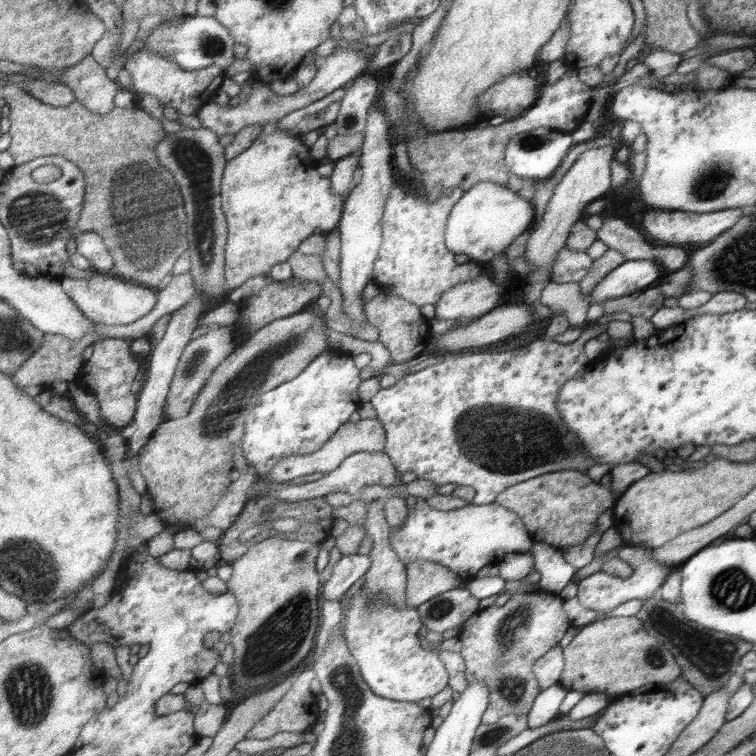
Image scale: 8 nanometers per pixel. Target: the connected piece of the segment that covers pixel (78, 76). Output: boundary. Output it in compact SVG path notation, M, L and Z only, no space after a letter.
M93 54L77 66L67 68L61 84L71 86L79 102L93 114L109 116L117 108L117 94L121 92L119 82L113 78L113 72L97 62Z

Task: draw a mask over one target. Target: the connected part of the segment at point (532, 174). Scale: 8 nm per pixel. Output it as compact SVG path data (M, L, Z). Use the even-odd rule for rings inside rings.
M537 128L533 132L521 132L517 136L513 136L507 146L505 146L505 166L525 178L533 178L533 180L545 180L549 176L553 176L553 172L557 170L557 166L561 164L561 160L565 158L565 154L569 152L569 148L573 146L573 138L569 132L557 132L553 128Z

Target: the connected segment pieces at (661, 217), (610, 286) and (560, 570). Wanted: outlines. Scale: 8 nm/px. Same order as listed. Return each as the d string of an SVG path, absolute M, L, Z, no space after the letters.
M729 208L721 212L679 212L679 210L649 210L641 218L641 228L647 238L651 238L651 244L655 246L681 246L681 244L693 244L693 242L713 242L719 234L733 228L737 220L743 216L743 208Z
M625 260L595 286L589 300L601 304L609 298L633 296L649 286L655 286L661 276L667 274L655 260Z
M535 540L531 544L533 556L533 568L539 572L539 588L541 592L559 596L567 584L571 584L571 578L577 574L577 570L565 562L563 552L559 546L553 546L545 540Z

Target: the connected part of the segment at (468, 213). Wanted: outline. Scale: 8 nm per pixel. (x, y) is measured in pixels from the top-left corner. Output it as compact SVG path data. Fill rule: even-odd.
M481 182L471 188L463 200L453 208L447 228L447 246L457 254L467 254L473 262L491 262L499 252L509 248L517 236L531 228L535 220L535 206L517 196L517 192L493 184Z

